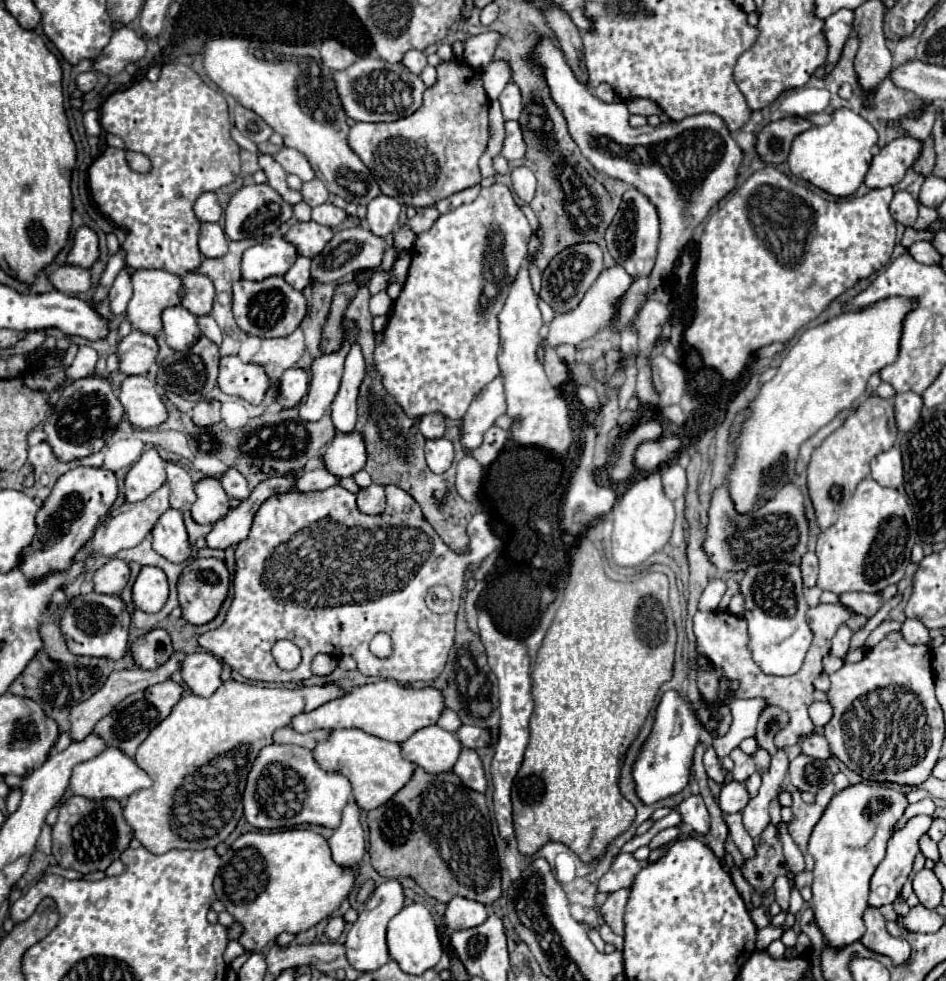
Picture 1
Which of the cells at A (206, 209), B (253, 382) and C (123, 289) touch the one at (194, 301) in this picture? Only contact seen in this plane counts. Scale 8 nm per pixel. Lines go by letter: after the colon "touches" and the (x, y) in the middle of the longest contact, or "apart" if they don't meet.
A: apart
B: apart
C: apart

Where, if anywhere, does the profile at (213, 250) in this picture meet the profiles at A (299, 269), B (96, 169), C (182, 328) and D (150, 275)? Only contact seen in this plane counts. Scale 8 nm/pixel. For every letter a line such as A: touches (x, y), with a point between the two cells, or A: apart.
A: apart
B: touches (197, 241)
C: apart
D: apart

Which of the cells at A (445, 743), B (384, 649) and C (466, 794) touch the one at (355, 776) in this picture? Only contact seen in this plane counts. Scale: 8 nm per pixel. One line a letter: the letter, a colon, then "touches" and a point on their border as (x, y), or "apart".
A: touches (404, 757)
B: apart
C: touches (394, 793)

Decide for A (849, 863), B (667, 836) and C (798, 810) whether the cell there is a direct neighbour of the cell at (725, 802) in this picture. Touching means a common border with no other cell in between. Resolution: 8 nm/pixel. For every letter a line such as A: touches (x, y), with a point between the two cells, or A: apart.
A: apart
B: apart
C: apart

